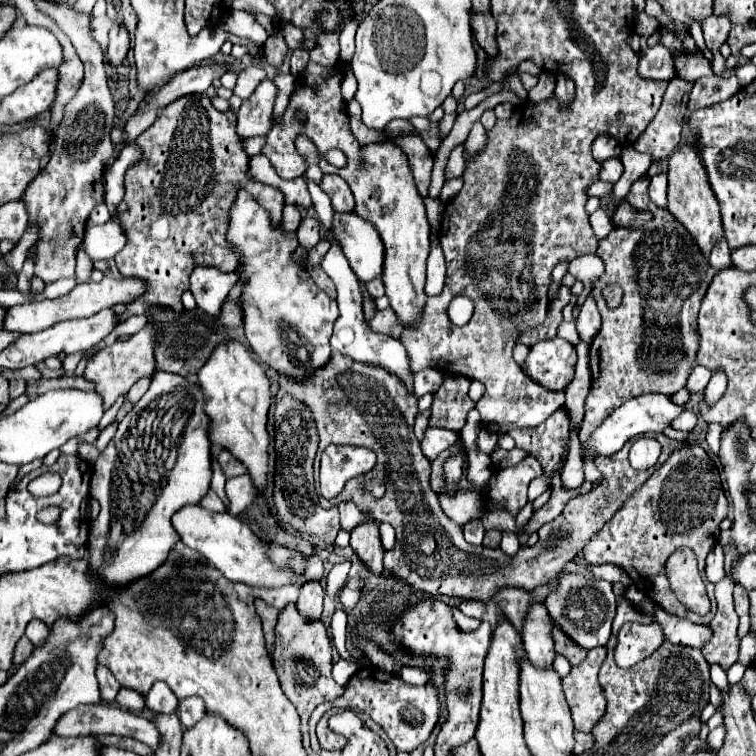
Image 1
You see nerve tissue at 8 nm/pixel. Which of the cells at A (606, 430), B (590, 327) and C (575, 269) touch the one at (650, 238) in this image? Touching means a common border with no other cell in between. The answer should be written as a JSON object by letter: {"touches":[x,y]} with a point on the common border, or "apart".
{"A":{"touches":[622,404]},"B":{"touches":[600,316]},"C":{"touches":[604,267]}}

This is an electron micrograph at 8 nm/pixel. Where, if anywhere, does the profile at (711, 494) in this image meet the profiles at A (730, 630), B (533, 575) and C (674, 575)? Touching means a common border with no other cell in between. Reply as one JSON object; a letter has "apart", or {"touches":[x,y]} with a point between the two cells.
{"A":{"touches":[716,604]},"B":{"touches":[632,495]},"C":{"touches":[699,575]}}

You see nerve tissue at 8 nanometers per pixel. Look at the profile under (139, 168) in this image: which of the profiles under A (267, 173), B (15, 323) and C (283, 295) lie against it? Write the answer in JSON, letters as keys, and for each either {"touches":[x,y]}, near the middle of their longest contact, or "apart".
{"A":{"touches":[265,182]},"B":{"touches":[142,282]},"C":{"touches":[227,233]}}

